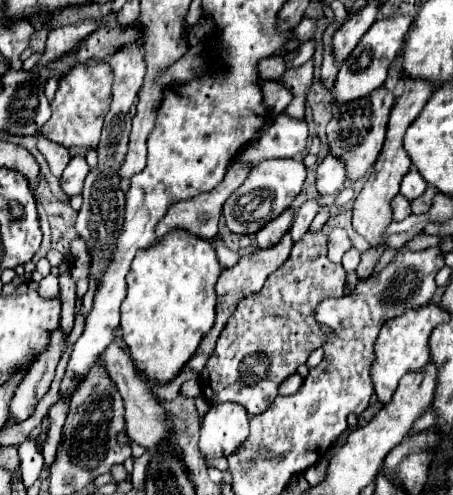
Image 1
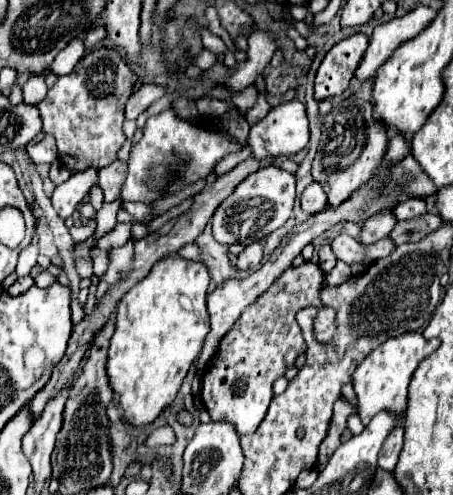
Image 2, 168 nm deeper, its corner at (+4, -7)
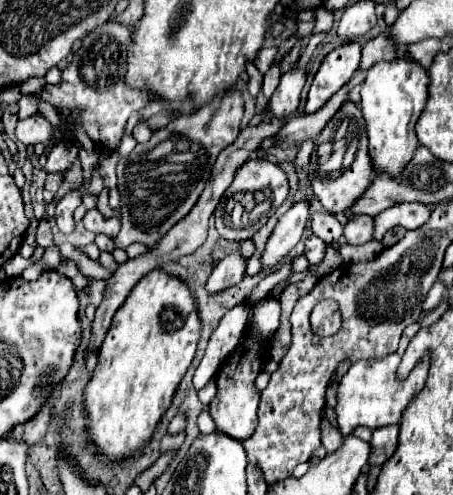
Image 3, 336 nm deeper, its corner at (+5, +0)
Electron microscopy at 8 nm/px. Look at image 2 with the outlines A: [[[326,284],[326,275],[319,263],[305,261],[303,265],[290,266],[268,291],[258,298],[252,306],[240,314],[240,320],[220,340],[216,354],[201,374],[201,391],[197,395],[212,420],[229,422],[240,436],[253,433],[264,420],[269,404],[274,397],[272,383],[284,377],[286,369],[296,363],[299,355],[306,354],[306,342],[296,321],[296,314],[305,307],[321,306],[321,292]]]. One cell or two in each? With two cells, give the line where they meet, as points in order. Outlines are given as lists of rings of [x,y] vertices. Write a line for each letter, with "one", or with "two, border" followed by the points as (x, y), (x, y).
A: one

